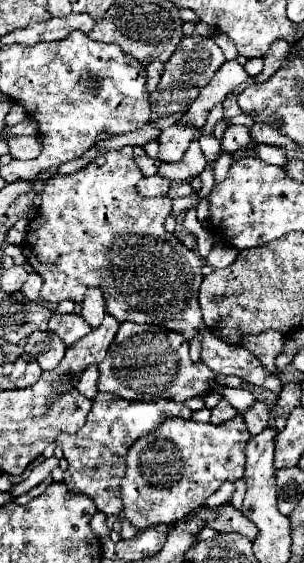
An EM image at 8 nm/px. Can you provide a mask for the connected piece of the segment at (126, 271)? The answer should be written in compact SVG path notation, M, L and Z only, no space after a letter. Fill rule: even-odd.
M132 147L120 151L100 153L84 171L74 175L54 175L46 181L42 191L42 203L38 213L28 225L22 251L32 265L32 269L44 279L40 299L60 303L72 299L76 303L84 301L84 295L90 287L98 287L104 293L106 313L114 315L120 323L152 323L162 325L170 331L182 333L186 339L192 337L196 329L202 331L204 343L200 359L222 375L236 375L247 383L256 383L272 391L276 397L282 391L282 383L276 375L270 375L260 361L240 345L226 345L222 339L210 335L204 327L202 313L198 307L198 287L202 283L202 261L200 257L186 249L172 233L164 229L164 219L170 215L172 199L170 197L142 197L136 193L136 185L142 179L142 171L134 163Z

